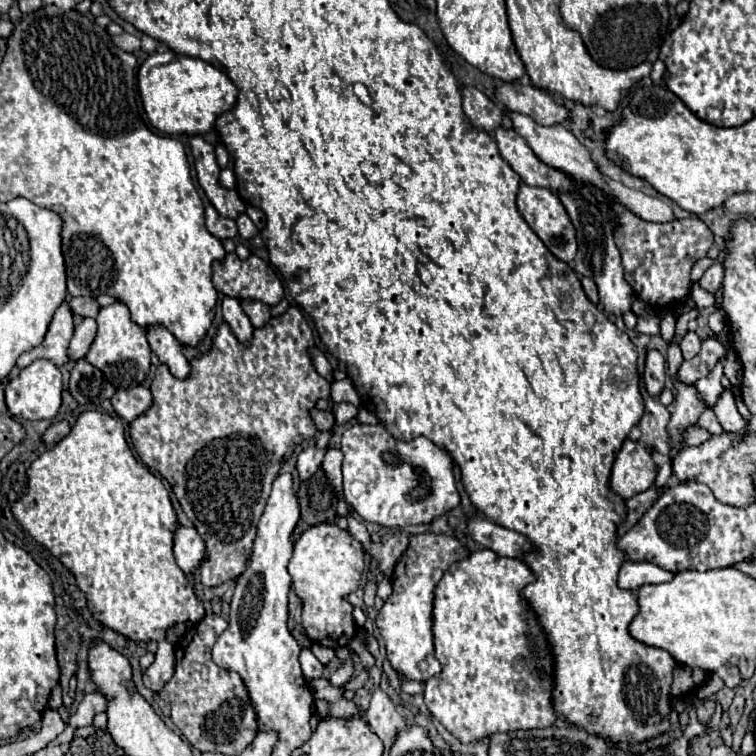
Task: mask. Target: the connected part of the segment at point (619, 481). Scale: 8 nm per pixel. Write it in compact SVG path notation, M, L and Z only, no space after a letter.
M625 440L613 464L611 488L627 500L653 486L655 476L657 468L647 444L641 440Z

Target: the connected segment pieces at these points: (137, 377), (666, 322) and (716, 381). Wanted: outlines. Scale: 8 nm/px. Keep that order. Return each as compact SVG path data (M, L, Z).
M115 302L103 308L97 316L97 326L99 326L97 336L85 356L87 362L99 368L105 374L105 378L115 386L115 390L127 390L143 384L149 374L151 350L149 350L145 330L131 320L129 308L123 302Z
M673 314L661 316L661 324L659 324L659 328L661 328L661 338L663 338L667 344L672 342L673 336L675 336L675 322L677 322L677 318L675 318Z
M725 358L719 360L715 364L715 368L695 384L695 388L699 390L701 398L705 400L705 404L711 408L715 404L715 398L719 398L719 390L723 390L721 386L721 376L723 376L723 364L725 364Z

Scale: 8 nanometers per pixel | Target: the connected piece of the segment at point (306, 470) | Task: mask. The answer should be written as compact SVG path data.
M307 446L299 456L297 456L297 472L299 472L299 480L309 480L317 468L321 466L325 456L325 450L319 450L315 446Z

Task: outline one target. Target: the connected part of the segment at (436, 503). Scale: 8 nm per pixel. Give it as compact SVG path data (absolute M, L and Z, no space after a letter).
M353 424L345 430L341 438L343 458L343 490L347 502L355 512L373 524L379 526L409 526L409 524L429 524L433 518L445 514L447 510L459 504L459 492L453 478L453 460L451 456L435 446L425 436L419 436L411 442L395 440L381 424Z

